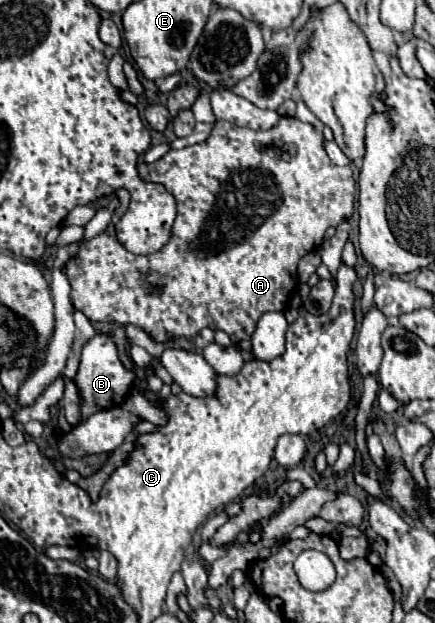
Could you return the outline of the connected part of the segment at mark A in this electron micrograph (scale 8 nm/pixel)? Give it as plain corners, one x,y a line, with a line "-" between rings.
282,117
280,123
268,131
252,131
246,127
238,127
230,121
216,121
210,137
198,145
192,147
184,147
180,151
168,151
162,159
158,159
152,165
140,163
138,165
138,175
144,181
150,183
160,183
166,187
166,191
170,195
174,195
176,199
176,207
178,207
178,215
174,219
172,225
172,237
170,241
156,253
152,255
134,255
130,251
126,251
114,233
114,221
108,225
108,229
92,239
82,239
80,241
80,249
76,255
72,255
66,263
66,277
72,285
70,291
70,301
74,305
74,309
82,311
90,321
106,321
106,323
118,323
118,325
136,325
140,329
144,329
152,341
156,343
166,343
170,339
178,339
178,337
186,337
192,339
196,337
202,329
220,329
224,333
228,333
228,337
232,339
232,343
238,343
242,339
250,339
258,319
268,313
268,311
284,311
298,287
298,279
296,279
296,265
298,261
320,247
324,233
330,225
340,225
344,221
348,221
352,217
354,211
354,193
356,193
356,181
352,177
352,169
350,167
338,167
334,165
326,151
324,151
324,135
310,123
302,123
300,119
294,117

